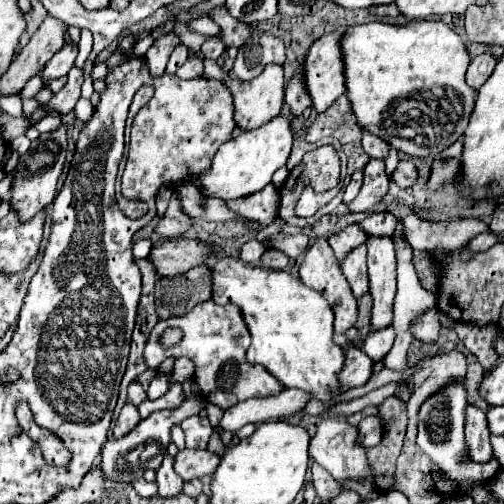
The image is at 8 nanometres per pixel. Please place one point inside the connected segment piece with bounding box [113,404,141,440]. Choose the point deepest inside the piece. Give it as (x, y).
(129, 418)

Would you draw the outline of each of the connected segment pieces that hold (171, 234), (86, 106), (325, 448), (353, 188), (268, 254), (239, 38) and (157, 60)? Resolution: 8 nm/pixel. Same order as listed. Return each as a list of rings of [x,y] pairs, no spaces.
[[[175,192],[169,200],[169,208],[165,212],[165,218],[159,220],[155,232],[159,232],[165,238],[179,238],[189,230],[191,224],[191,216],[181,208],[181,198]]]
[[[81,98],[81,100],[75,104],[73,112],[75,112],[75,116],[77,116],[79,120],[91,120],[91,116],[93,116],[95,108],[91,106],[91,102],[89,102],[89,100],[83,100],[83,98]]]
[[[325,418],[319,428],[317,434],[311,438],[309,444],[309,454],[311,458],[323,466],[339,484],[343,484],[343,480],[357,480],[357,478],[371,478],[373,470],[371,464],[367,460],[367,450],[357,442],[359,432],[357,426],[347,424],[347,420],[337,420],[337,418]]]
[[[357,170],[357,172],[351,176],[351,180],[349,180],[347,188],[345,188],[345,196],[343,196],[345,202],[351,202],[351,200],[357,196],[357,192],[359,192],[359,188],[361,188],[361,182],[363,182],[363,172]]]
[[[269,246],[269,248],[265,250],[265,254],[261,256],[259,264],[261,264],[263,268],[271,268],[271,270],[285,270],[287,264],[289,264],[289,258],[287,258],[281,250]]]
[[[225,6],[213,8],[211,14],[209,14],[209,18],[221,28],[221,32],[215,38],[223,40],[225,50],[229,50],[231,46],[241,48],[253,36],[253,28],[249,24],[245,24],[245,22],[239,22],[235,18],[231,18]]]
[[[165,34],[165,36],[161,36],[161,38],[157,38],[153,42],[153,46],[149,48],[149,52],[145,54],[145,62],[149,66],[151,76],[155,76],[155,78],[163,76],[165,64],[167,64],[167,60],[169,60],[169,56],[171,56],[171,52],[173,52],[173,48],[177,44],[179,44],[177,34]]]

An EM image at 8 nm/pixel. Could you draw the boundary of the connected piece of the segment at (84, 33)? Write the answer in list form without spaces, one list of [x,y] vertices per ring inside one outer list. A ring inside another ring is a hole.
[[[81,30],[81,40],[79,40],[79,56],[77,56],[77,66],[83,66],[83,62],[87,60],[87,56],[91,54],[91,32],[89,30]]]

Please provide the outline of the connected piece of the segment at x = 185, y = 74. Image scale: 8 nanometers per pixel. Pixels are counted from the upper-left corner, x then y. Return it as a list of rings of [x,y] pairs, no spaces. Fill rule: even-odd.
[[[193,58],[193,60],[187,60],[179,70],[177,70],[177,76],[179,78],[199,78],[203,76],[203,62]]]

